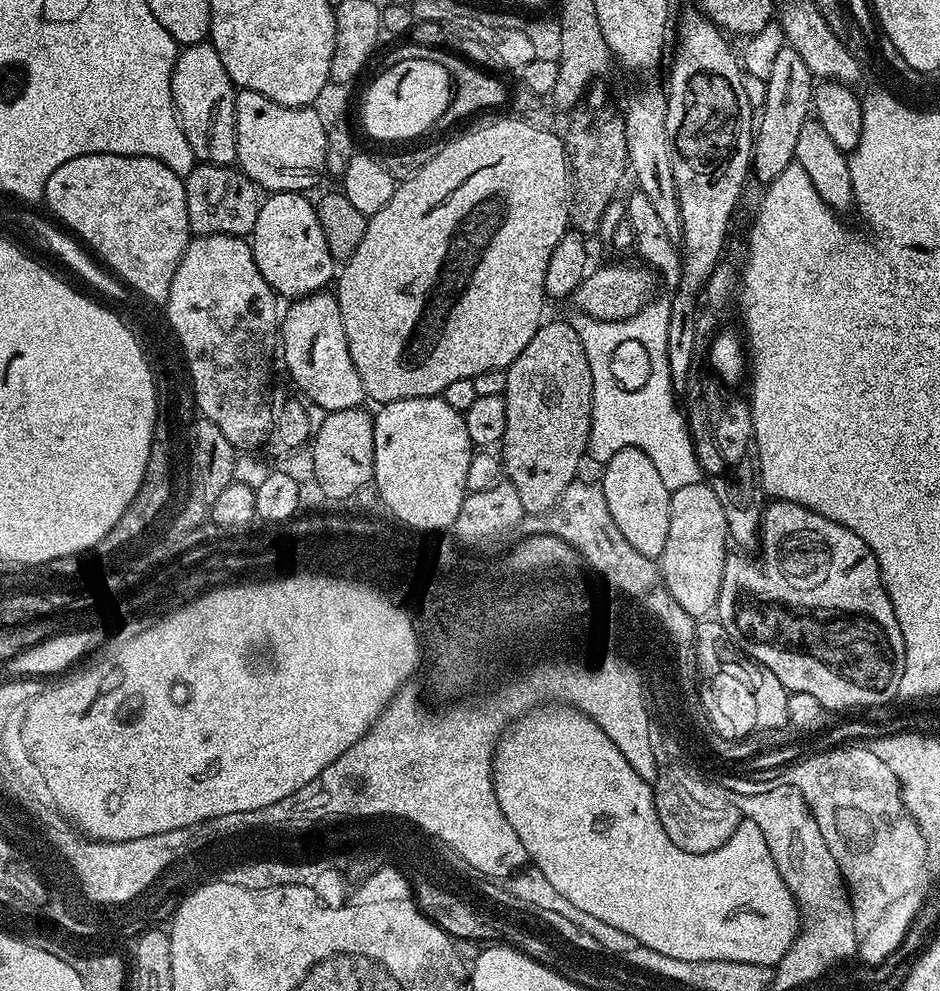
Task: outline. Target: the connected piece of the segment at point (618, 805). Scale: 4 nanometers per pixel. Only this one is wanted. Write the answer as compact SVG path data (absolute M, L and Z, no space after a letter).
M544 706L539 710L531 711L512 724L501 738L494 753L494 790L498 798L498 806L502 806L502 814L506 814L506 822L514 826L514 834L526 846L526 854L529 861L546 874L550 886L558 890L558 894L578 906L578 910L586 910L586 914L615 926L617 930L623 930L630 934L637 945L649 947L650 950L658 950L666 954L668 958L678 958L684 962L710 962L711 959L725 959L726 962L754 963L762 967L773 967L780 963L785 951L800 935L802 927L802 913L796 899L790 894L782 874L778 874L778 866L774 866L774 858L770 854L770 846L766 846L766 838L762 838L762 830L754 826L754 822L741 819L739 826L730 835L726 843L710 853L692 854L686 853L677 847L667 845L664 840L664 832L658 831L656 820L650 815L650 804L653 802L653 785L643 780L622 758L622 750L618 746L605 739L604 733L599 731L595 724L591 723L585 712L571 706Z

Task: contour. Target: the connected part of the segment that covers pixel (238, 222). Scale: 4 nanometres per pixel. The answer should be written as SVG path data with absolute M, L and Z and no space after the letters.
M197 163L183 177L186 190L188 230L193 237L210 234L251 237L262 203L261 189L239 167L226 164Z

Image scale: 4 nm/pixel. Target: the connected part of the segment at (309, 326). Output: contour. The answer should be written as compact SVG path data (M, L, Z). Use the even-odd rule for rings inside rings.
M321 290L293 299L289 304L292 305L285 316L283 313L282 323L278 328L278 340L282 345L282 352L284 348L284 364L288 367L293 382L305 392L303 395L309 401L324 406L328 413L361 407L366 400L362 378L358 378L358 370L354 370L354 362L350 358L346 330L342 326L342 314L335 295L331 291Z

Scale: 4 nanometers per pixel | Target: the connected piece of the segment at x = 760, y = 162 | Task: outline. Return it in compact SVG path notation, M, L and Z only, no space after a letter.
M787 46L777 47L774 62L766 69L768 89L764 92L764 113L759 113L754 124L754 139L752 141L752 167L750 169L754 180L760 186L767 186L771 180L778 178L782 170L795 161L794 146L798 142L798 133L810 119L812 112L812 93L814 77L806 70L806 62L798 58L798 50Z

